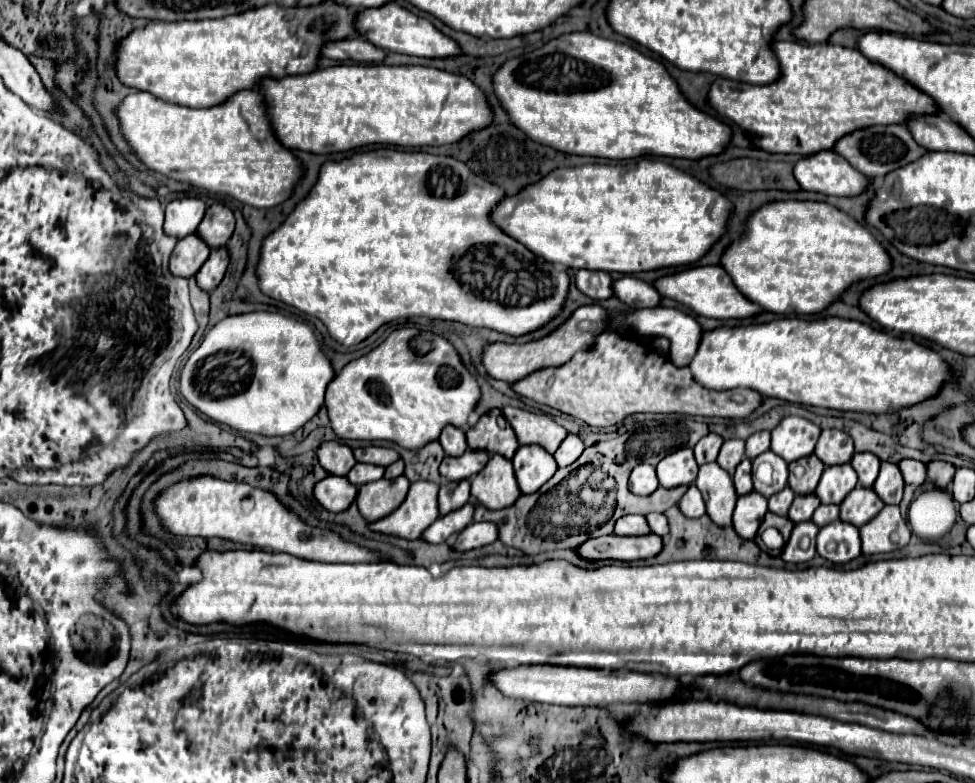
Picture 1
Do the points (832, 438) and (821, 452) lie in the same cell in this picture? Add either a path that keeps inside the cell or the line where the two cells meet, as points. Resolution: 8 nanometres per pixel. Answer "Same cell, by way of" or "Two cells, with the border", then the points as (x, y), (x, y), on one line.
Same cell, by way of (832, 450)

